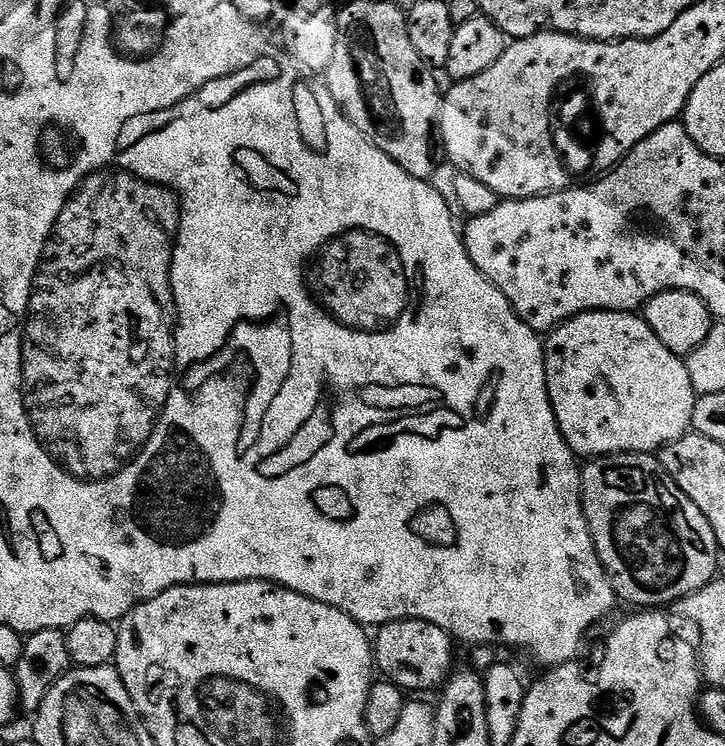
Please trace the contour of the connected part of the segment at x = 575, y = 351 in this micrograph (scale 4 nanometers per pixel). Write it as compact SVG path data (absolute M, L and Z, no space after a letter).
M583 312L574 318L570 318L564 324L560 324L551 332L547 333L544 340L544 365L546 366L546 382L548 383L548 397L552 403L552 409L556 415L558 426L562 430L562 434L566 438L566 442L572 447L572 451L580 458L599 458L601 456L618 456L621 452L647 452L649 454L659 453L661 448L665 448L670 442L674 442L678 438L688 435L692 427L692 415L694 414L694 406L697 402L696 391L694 386L690 386L690 370L687 363L681 357L674 355L670 350L666 350L666 346L662 346L662 341L658 338L658 334L654 334L654 330L650 330L650 326L644 320L643 315L633 314L630 312Z

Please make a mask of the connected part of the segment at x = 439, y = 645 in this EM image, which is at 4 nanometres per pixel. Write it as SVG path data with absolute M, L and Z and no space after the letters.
M402 619L381 625L377 632L378 636L375 636L373 643L373 657L379 673L381 670L382 673L380 674L385 679L389 679L405 692L414 691L411 692L414 694L424 694L424 691L436 687L439 689L448 682L453 671L455 643L453 637L442 630L440 626L435 626L433 623L422 619Z

